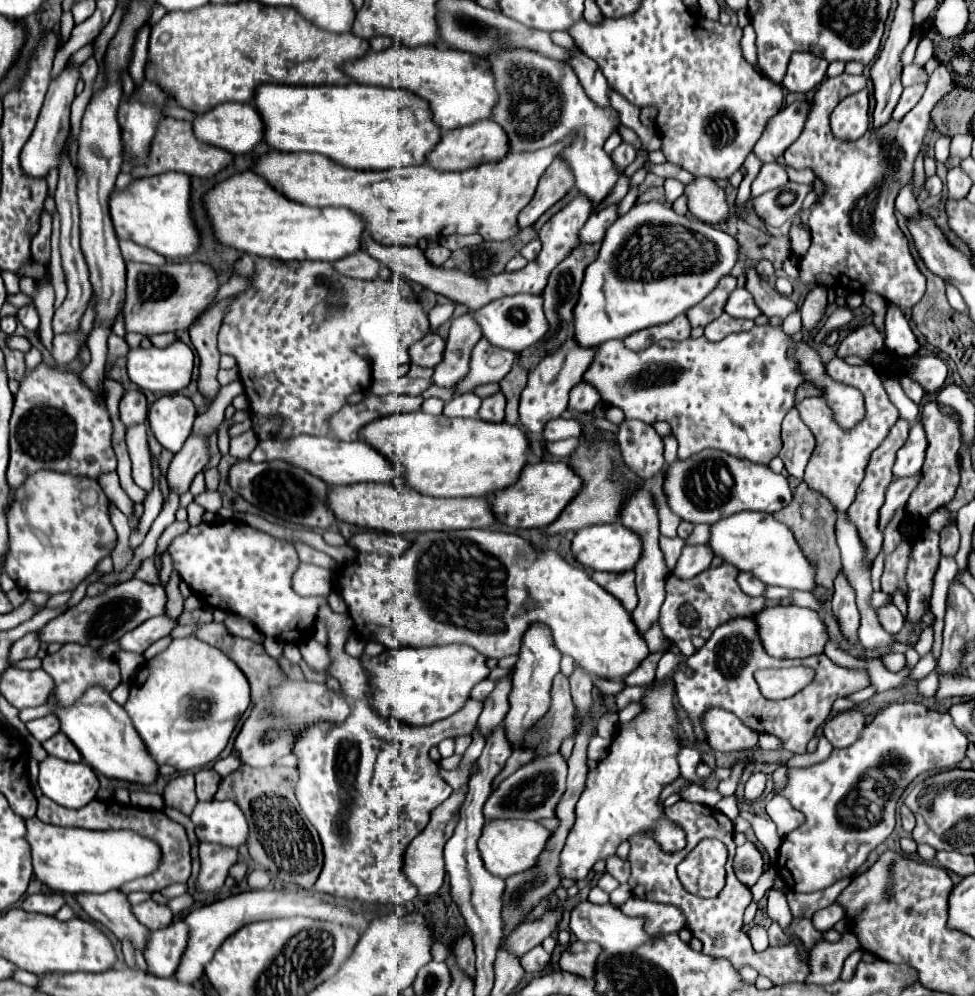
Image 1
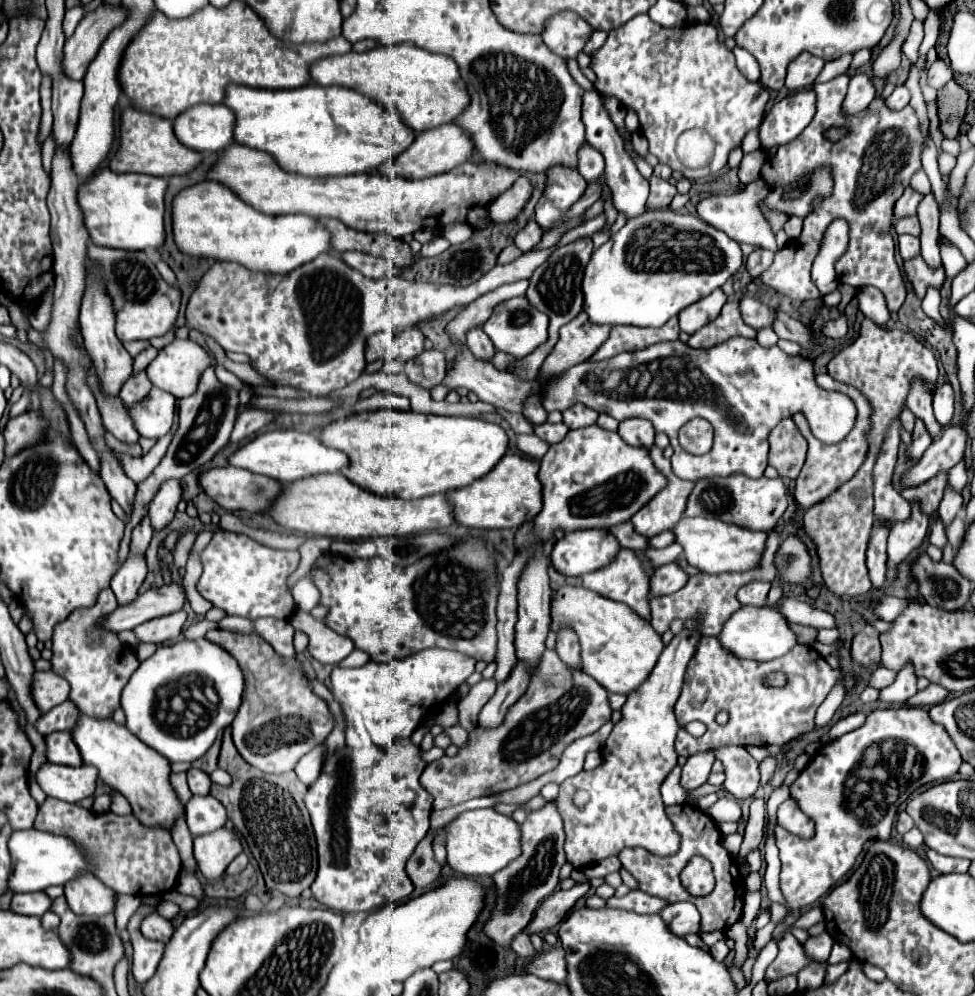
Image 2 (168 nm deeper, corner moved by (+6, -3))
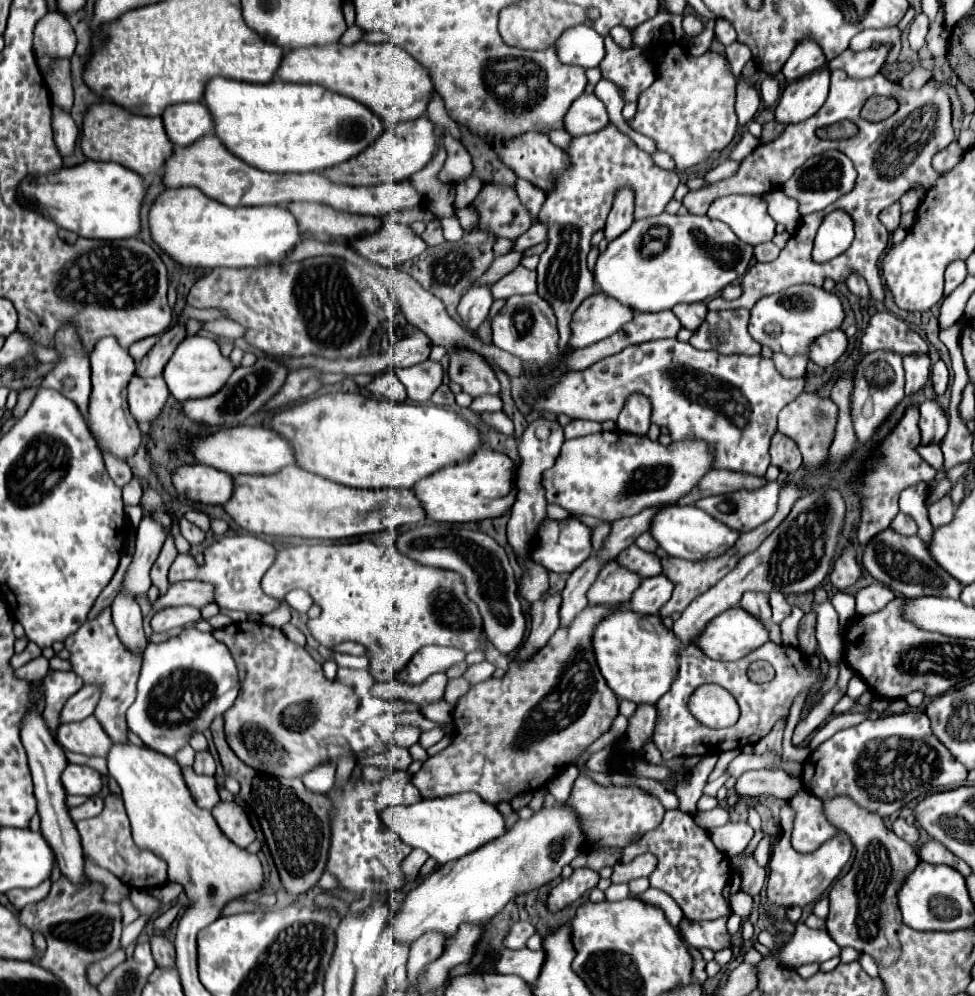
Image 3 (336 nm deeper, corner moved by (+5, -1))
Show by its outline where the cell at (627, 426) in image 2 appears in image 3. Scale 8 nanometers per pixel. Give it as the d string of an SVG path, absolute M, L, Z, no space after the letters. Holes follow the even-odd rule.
M630 397L628 405L624 405L618 421L618 431L632 435L646 435L650 429L650 405L644 397Z

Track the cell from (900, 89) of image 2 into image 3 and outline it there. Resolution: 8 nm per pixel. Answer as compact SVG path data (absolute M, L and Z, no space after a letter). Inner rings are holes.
M918 67L918 69L912 69L912 71L910 71L902 81L900 81L900 85L902 85L904 89L920 89L920 87L930 79L930 77L932 77L930 71Z

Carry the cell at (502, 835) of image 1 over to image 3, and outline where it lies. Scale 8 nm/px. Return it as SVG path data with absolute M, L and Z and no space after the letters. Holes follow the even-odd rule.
M460 793L456 797L442 799L424 799L410 807L388 807L382 813L382 819L388 829L396 831L406 845L414 849L424 849L440 865L470 855L508 831L504 817L496 809L496 805L484 801L476 793Z

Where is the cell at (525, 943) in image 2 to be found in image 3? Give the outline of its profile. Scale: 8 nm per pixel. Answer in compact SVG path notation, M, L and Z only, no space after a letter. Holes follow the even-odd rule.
M518 921L512 925L508 937L506 937L506 947L508 949L524 949L526 947L526 941L536 933L536 929L526 923L526 921Z

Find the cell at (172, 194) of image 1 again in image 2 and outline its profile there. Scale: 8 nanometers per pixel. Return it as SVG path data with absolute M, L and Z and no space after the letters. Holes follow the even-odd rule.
M101 169L95 173L95 179L87 183L87 187L79 187L77 199L83 211L85 229L95 245L113 247L113 249L157 249L165 241L163 227L163 197L167 189L167 179L127 173L119 175L111 169Z

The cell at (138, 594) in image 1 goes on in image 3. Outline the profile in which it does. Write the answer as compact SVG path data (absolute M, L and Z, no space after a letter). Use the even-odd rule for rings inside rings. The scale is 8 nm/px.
M180 581L170 585L166 595L158 597L152 607L154 611L162 611L166 607L178 607L178 605L204 607L208 601L214 601L212 585L202 585L200 581Z

